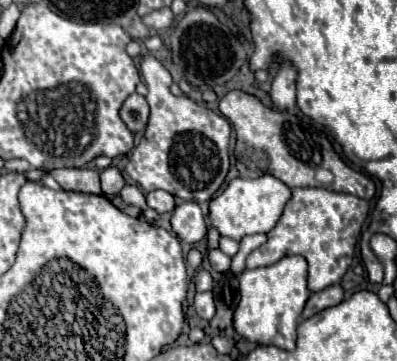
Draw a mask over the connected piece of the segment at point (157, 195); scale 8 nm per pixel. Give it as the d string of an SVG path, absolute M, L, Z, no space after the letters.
M158 189L158 191L146 193L146 205L152 207L154 211L158 211L158 213L168 213L168 211L172 211L176 207L176 201L168 191Z

